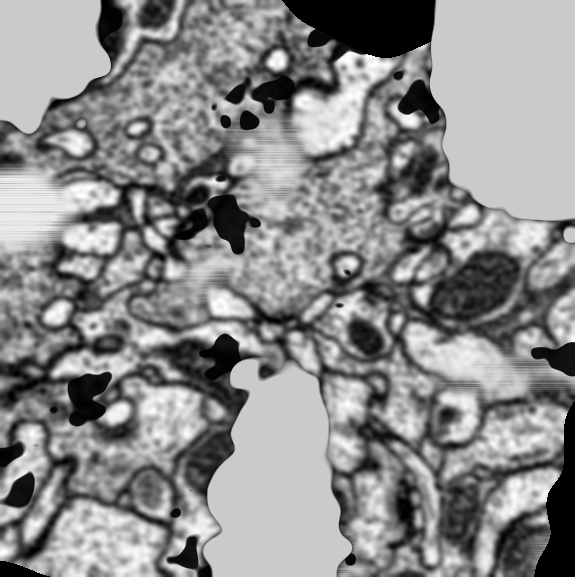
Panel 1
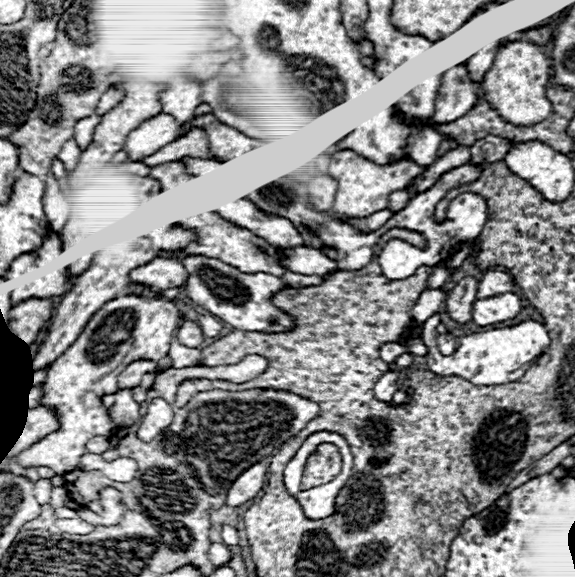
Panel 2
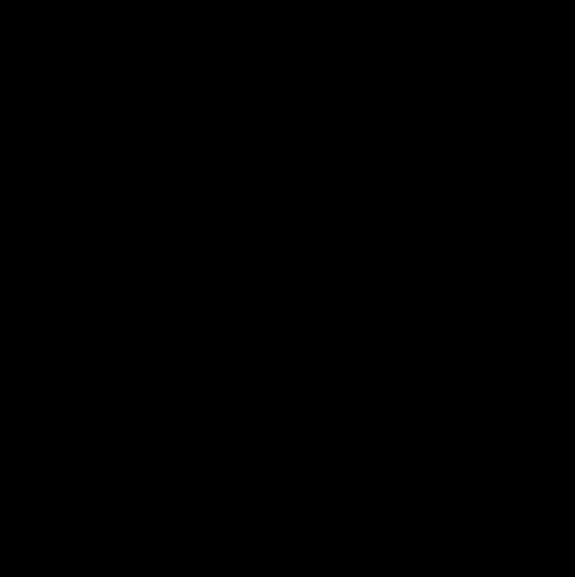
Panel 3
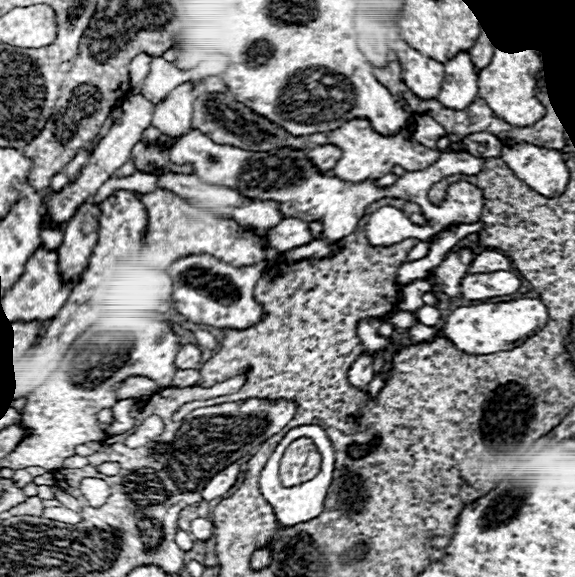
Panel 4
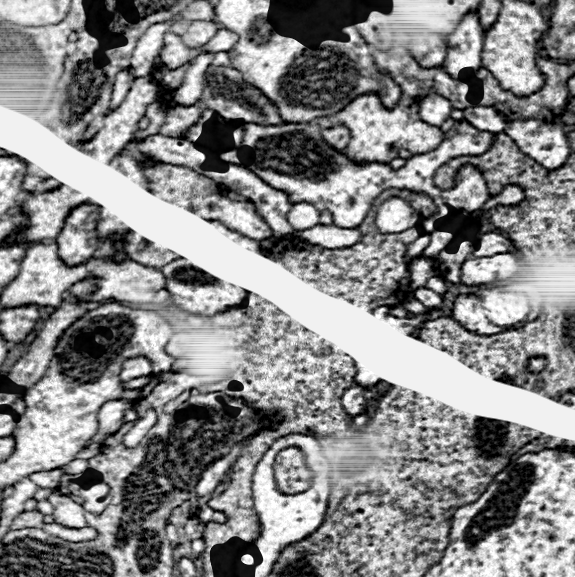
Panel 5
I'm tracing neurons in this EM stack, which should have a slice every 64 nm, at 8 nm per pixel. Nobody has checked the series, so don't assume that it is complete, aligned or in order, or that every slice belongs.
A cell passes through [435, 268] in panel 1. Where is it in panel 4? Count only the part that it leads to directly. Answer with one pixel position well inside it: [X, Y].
[135, 386]

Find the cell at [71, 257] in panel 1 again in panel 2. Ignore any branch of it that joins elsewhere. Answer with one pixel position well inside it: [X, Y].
[494, 283]

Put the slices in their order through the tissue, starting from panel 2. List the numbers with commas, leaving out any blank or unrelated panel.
2, 4, 5, 1

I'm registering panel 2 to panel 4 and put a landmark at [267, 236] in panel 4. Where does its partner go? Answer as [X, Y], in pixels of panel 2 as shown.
[279, 255]

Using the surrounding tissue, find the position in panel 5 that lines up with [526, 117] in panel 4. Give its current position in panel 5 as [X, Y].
[532, 87]

